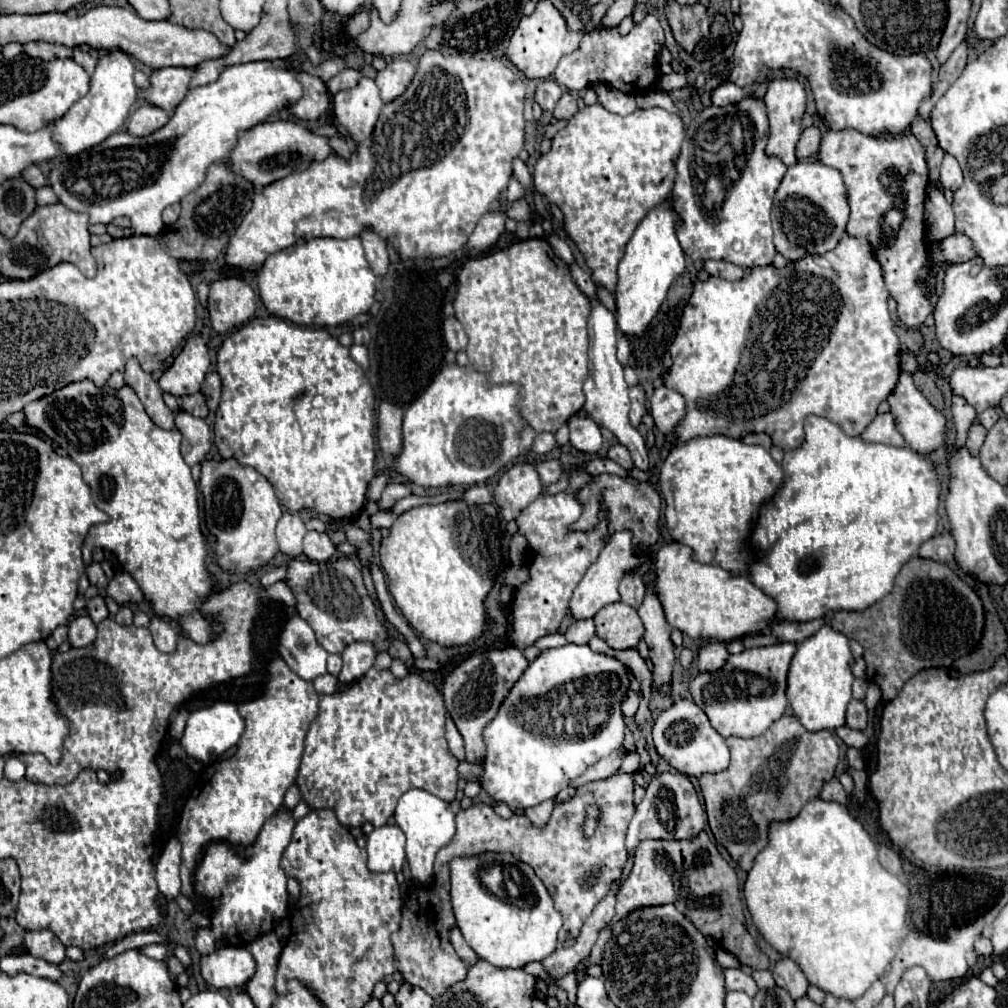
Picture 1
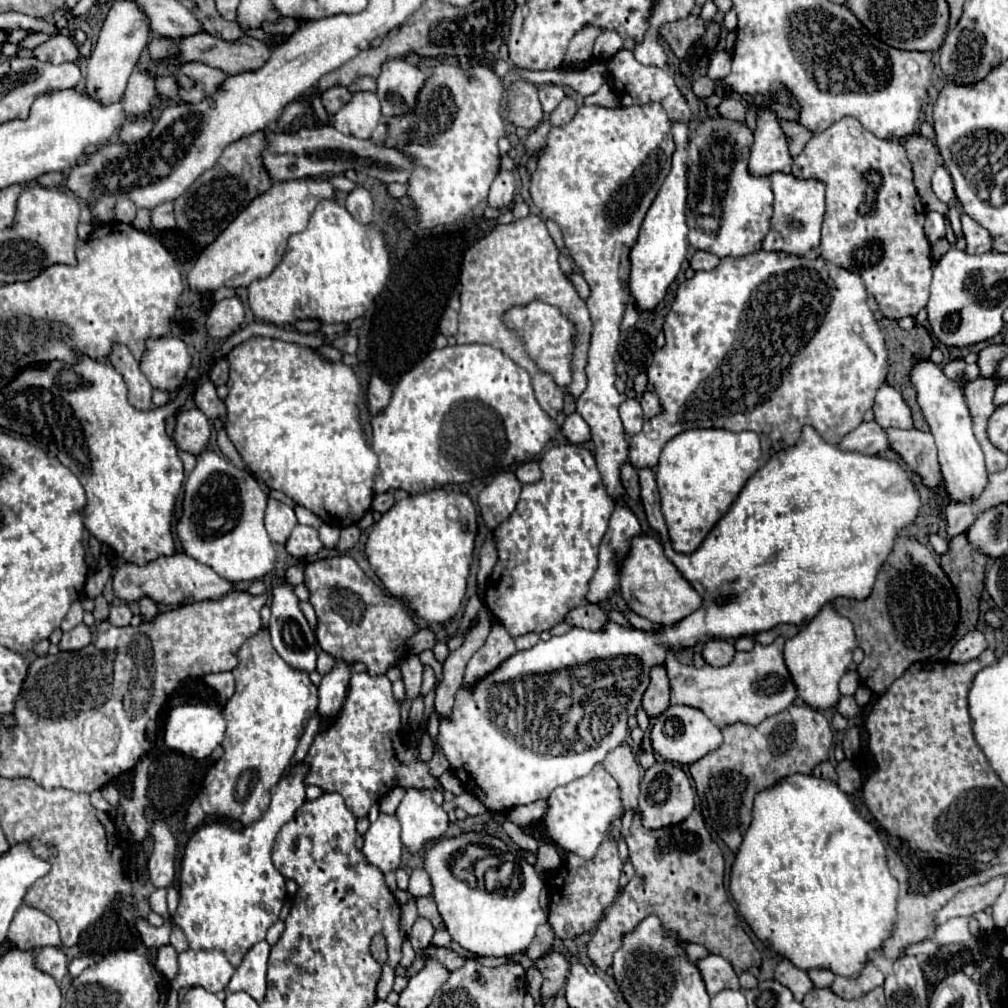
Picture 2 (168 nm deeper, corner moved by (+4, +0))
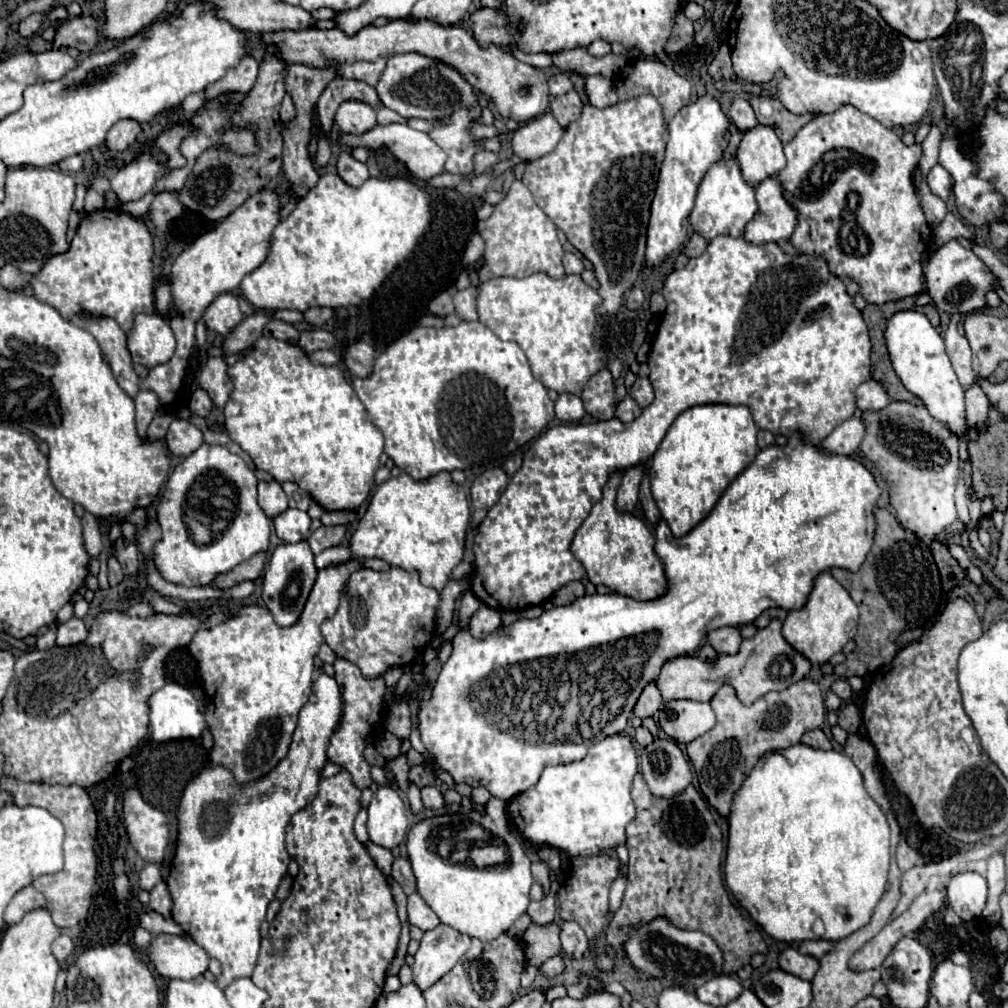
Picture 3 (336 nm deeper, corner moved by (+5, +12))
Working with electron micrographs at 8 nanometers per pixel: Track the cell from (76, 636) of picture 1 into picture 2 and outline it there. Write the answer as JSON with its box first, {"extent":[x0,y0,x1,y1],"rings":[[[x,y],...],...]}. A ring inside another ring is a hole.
{"extent":[59,623,91,651],"rings":[[[81,623],[75,629],[63,633],[59,649],[61,651],[77,651],[77,649],[83,649],[85,645],[89,645],[89,641],[91,641],[91,631],[87,625]]]}

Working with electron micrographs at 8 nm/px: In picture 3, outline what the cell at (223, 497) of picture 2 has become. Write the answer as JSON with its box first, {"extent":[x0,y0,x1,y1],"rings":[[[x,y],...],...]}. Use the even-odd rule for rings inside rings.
{"extent":[154,443,272,587],"rings":[[[202,443],[178,463],[166,481],[158,505],[162,541],[154,547],[154,563],[160,575],[170,583],[206,587],[214,575],[230,571],[256,553],[266,553],[272,521],[256,501],[256,487],[258,479],[244,459],[220,445]]]}

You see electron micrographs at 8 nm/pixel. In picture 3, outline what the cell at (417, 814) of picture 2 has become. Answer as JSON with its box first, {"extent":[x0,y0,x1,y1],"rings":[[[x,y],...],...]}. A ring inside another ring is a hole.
{"extent":[408,783,424,813],"rings":[[[410,783],[410,789],[408,789],[408,803],[410,803],[412,813],[424,811],[424,803],[422,803],[422,797],[420,797],[420,789],[416,785],[412,785],[412,783]]]}

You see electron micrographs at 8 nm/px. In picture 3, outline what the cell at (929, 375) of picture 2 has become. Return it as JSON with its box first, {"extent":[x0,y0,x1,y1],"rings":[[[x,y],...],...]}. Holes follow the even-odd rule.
{"extent":[886,311,970,439],"rings":[[[902,311],[896,313],[888,321],[886,329],[886,345],[892,359],[892,367],[898,373],[900,381],[908,391],[920,397],[928,409],[928,413],[946,425],[950,433],[958,439],[968,435],[970,425],[964,409],[964,387],[958,383],[958,377],[952,369],[952,363],[944,351],[944,339],[936,333],[924,313],[920,311]]]}

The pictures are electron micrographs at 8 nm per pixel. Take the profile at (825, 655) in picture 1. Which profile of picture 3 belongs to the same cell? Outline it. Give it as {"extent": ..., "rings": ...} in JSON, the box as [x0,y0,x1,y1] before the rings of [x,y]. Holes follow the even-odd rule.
{"extent":[782,573,858,667],"rings":[[[822,573],[816,579],[816,585],[804,609],[788,613],[782,635],[800,655],[804,655],[812,663],[812,667],[820,667],[828,663],[832,655],[842,651],[850,639],[854,639],[856,623],[858,623],[856,603],[850,599],[846,589],[830,573]]]}

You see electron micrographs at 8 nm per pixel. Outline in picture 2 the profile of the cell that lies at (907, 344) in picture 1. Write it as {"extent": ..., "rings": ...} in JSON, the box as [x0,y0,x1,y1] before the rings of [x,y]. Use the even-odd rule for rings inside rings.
{"extent":[879,319,933,431],"rings":[[[881,319],[881,321],[879,321],[879,329],[881,329],[883,337],[885,337],[885,347],[887,347],[887,357],[889,357],[887,383],[889,383],[889,385],[893,383],[893,387],[895,387],[897,391],[901,391],[901,395],[905,397],[905,403],[909,405],[909,409],[911,409],[911,413],[913,413],[913,425],[915,425],[917,429],[921,429],[921,431],[929,431],[929,425],[927,425],[927,421],[923,419],[921,409],[919,409],[919,405],[917,405],[917,401],[915,401],[915,391],[913,391],[911,381],[909,381],[909,371],[911,371],[911,367],[913,367],[913,363],[915,363],[915,357],[919,357],[919,355],[921,355],[921,357],[929,357],[929,355],[931,355],[933,339],[931,339],[929,331],[927,331],[923,325],[915,325],[911,331],[905,331],[905,329],[901,329],[901,327],[897,325],[897,321]]]}

